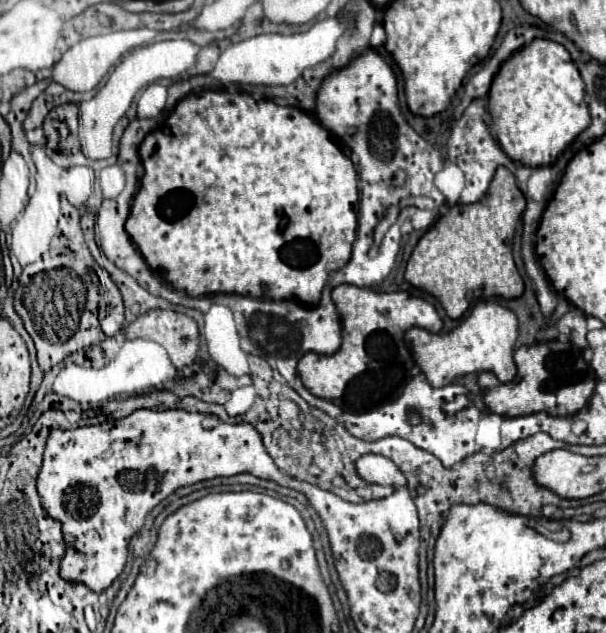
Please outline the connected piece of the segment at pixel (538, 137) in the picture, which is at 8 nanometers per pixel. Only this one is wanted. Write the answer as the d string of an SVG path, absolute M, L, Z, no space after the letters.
M533 39L523 49L515 51L511 59L507 59L499 73L493 79L491 91L489 91L489 113L491 113L491 131L495 131L495 137L503 151L517 163L529 165L529 167L541 167L551 165L559 153L581 133L585 127L589 127L589 109L585 103L585 85L577 71L577 65L573 63L569 51L549 39Z

